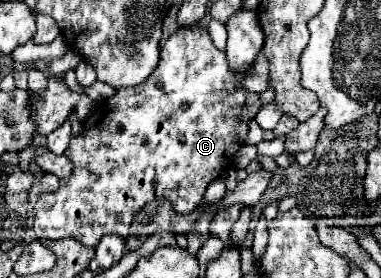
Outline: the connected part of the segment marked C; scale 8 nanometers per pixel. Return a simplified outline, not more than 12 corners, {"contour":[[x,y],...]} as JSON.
{"contour":[[200,24],[98,102],[34,206],[94,248],[200,206],[260,94]]}

